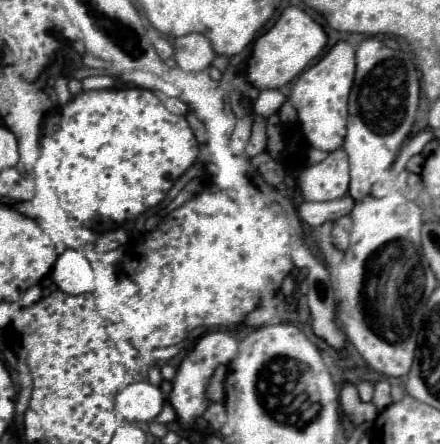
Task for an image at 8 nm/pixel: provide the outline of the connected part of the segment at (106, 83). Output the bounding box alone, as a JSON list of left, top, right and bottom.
[84,75,114,89]

